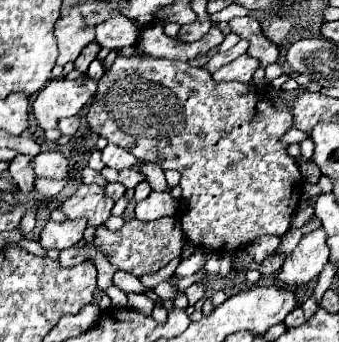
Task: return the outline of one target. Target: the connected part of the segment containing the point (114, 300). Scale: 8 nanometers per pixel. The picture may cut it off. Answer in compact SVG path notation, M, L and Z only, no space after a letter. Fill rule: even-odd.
M112 285L105 293L111 298L111 307L118 307L118 309L127 308L127 294L118 287Z

